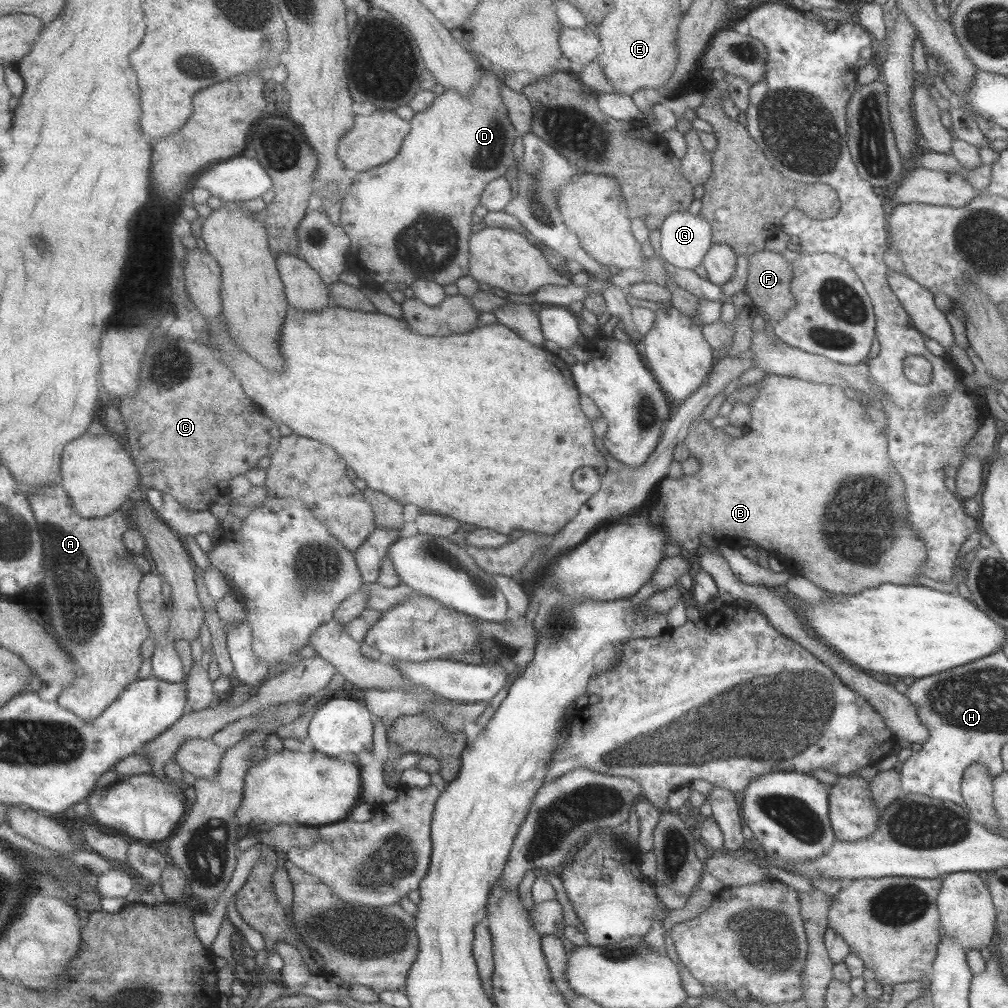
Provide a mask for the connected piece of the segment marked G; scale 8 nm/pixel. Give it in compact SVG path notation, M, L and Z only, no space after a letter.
M670 212L658 229L660 258L675 268L693 271L712 246L709 224L699 213Z

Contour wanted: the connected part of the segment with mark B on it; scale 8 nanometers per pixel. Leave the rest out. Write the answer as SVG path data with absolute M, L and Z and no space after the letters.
M766 374L759 381L747 383L754 384L755 396L746 404L749 409L750 421L746 424L753 434L743 436L743 444L739 444L739 438L733 438L725 434L720 427L712 427L708 420L698 416L687 428L687 436L683 442L689 454L700 460L699 470L695 474L683 475L681 479L663 478L659 482L656 496L661 496L665 501L665 511L662 527L665 530L669 542L679 544L685 550L697 550L699 534L703 532L711 535L718 543L731 548L759 547L763 548L775 558L782 560L788 573L804 576L809 582L829 593L855 594L866 588L875 588L878 584L891 582L891 584L911 584L916 576L921 575L919 567L926 559L926 548L922 540L911 532L907 524L907 506L903 500L903 480L895 474L895 468L891 468L891 460L887 456L887 438L885 432L881 432L871 418L865 416L865 406L857 404L864 402L858 396L854 396L840 386L828 384L813 384L812 381L804 381L788 376Z

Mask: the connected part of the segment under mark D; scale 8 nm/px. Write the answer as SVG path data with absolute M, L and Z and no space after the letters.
M482 69L475 84L470 88L468 97L460 95L459 92L453 89L447 89L442 92L439 96L434 97L433 102L425 110L416 112L409 120L409 132L403 138L399 152L387 164L380 164L377 168L373 167L367 172L359 172L355 178L352 176L352 183L349 184L349 188L340 198L340 225L345 235L349 237L349 241L351 241L347 255L347 269L355 274L364 286L370 287L374 283L383 285L384 282L393 281L404 283L409 287L419 277L436 281L443 286L446 282L455 284L457 278L468 275L468 241L472 234L470 220L473 208L479 204L480 194L483 192L485 185L495 180L495 178L503 176L505 170L515 164L511 146L513 146L513 140L515 140L517 132L511 124L507 109L504 107L500 95L500 84L502 84L502 81L496 75L491 71Z

